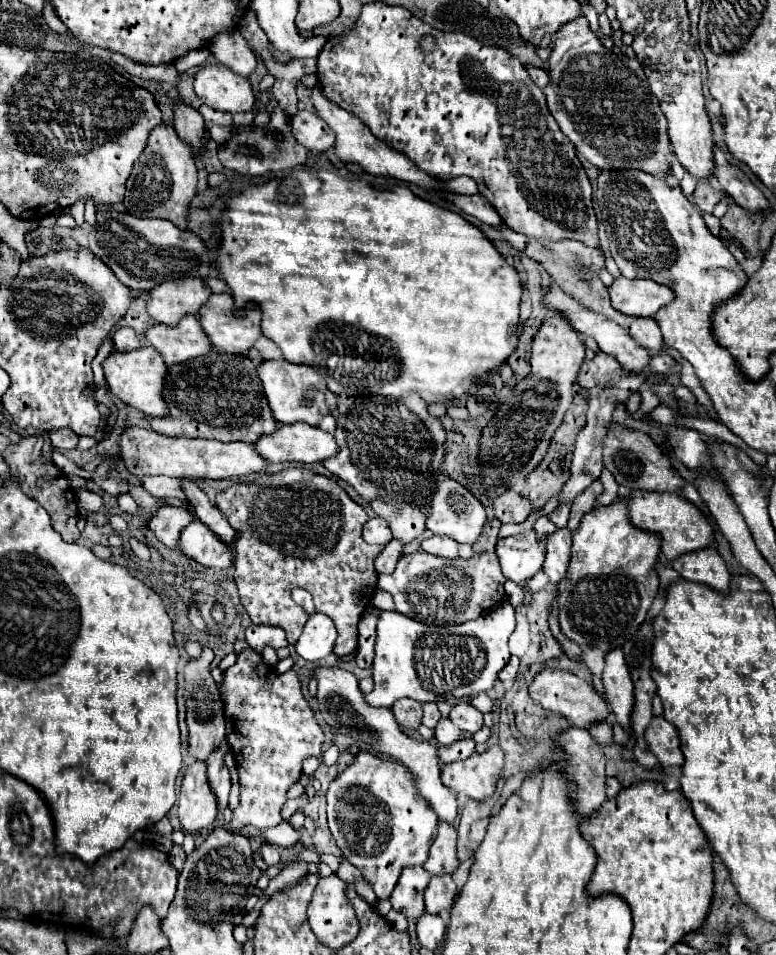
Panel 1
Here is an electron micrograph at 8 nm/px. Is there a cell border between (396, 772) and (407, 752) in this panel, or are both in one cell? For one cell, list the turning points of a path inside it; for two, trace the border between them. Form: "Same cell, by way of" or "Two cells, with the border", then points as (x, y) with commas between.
Two cells, with the border (381, 756), (394, 760), (394, 762), (402, 763), (407, 767), (407, 771), (413, 775), (418, 798), (422, 798), (430, 806), (430, 810), (434, 812)

